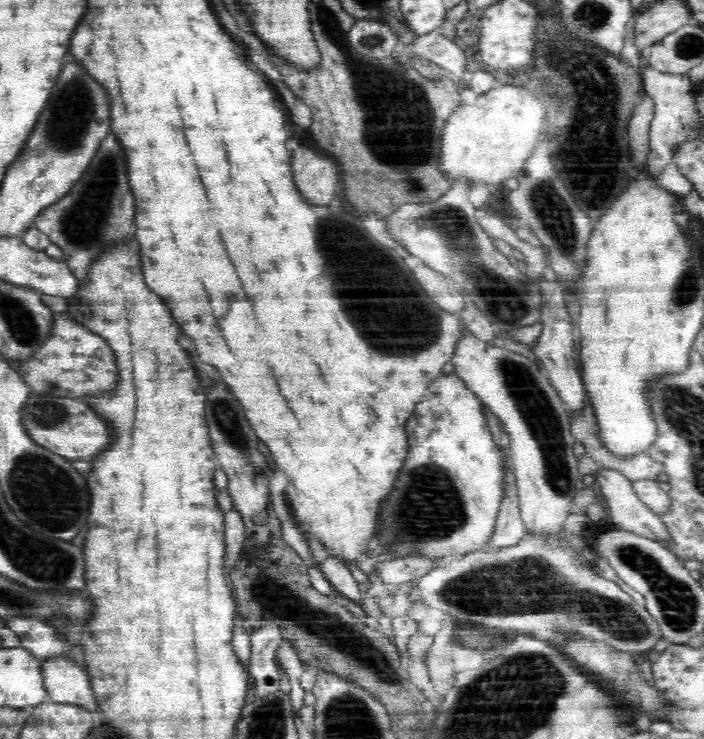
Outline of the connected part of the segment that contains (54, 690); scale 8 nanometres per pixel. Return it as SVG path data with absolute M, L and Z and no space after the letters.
M51 657L40 661L39 666L50 701L98 712L98 702L94 698L94 689L90 688L90 676L86 674L84 664L76 664L69 657Z

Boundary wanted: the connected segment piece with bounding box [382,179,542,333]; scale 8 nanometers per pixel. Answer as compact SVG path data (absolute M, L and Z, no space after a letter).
M454 179L450 190L438 200L431 201L430 204L400 204L394 212L382 219L385 220L389 232L403 242L409 254L420 258L426 267L454 282L458 290L470 297L470 302L482 311L492 324L509 333L522 327L532 326L541 320L542 299L538 280L528 277L521 267L512 266L508 258L492 245L492 238L484 232L474 217L476 206L470 202L468 197L470 192L472 185L466 183L466 179Z

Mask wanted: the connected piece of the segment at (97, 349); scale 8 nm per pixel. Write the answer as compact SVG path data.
M56 315L52 323L50 338L35 350L33 357L18 362L15 367L22 380L35 392L79 399L90 396L90 392L110 392L114 380L118 380L118 366L114 364L114 353L104 339L92 336L82 323L72 321L70 315Z

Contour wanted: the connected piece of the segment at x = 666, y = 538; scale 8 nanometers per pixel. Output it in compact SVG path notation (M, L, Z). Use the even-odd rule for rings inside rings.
M601 469L600 473L594 476L598 491L605 497L608 504L608 519L618 529L624 529L654 541L663 542L665 546L671 541L670 533L667 531L664 521L648 506L645 506L636 495L632 481L626 475L618 473L614 469Z

